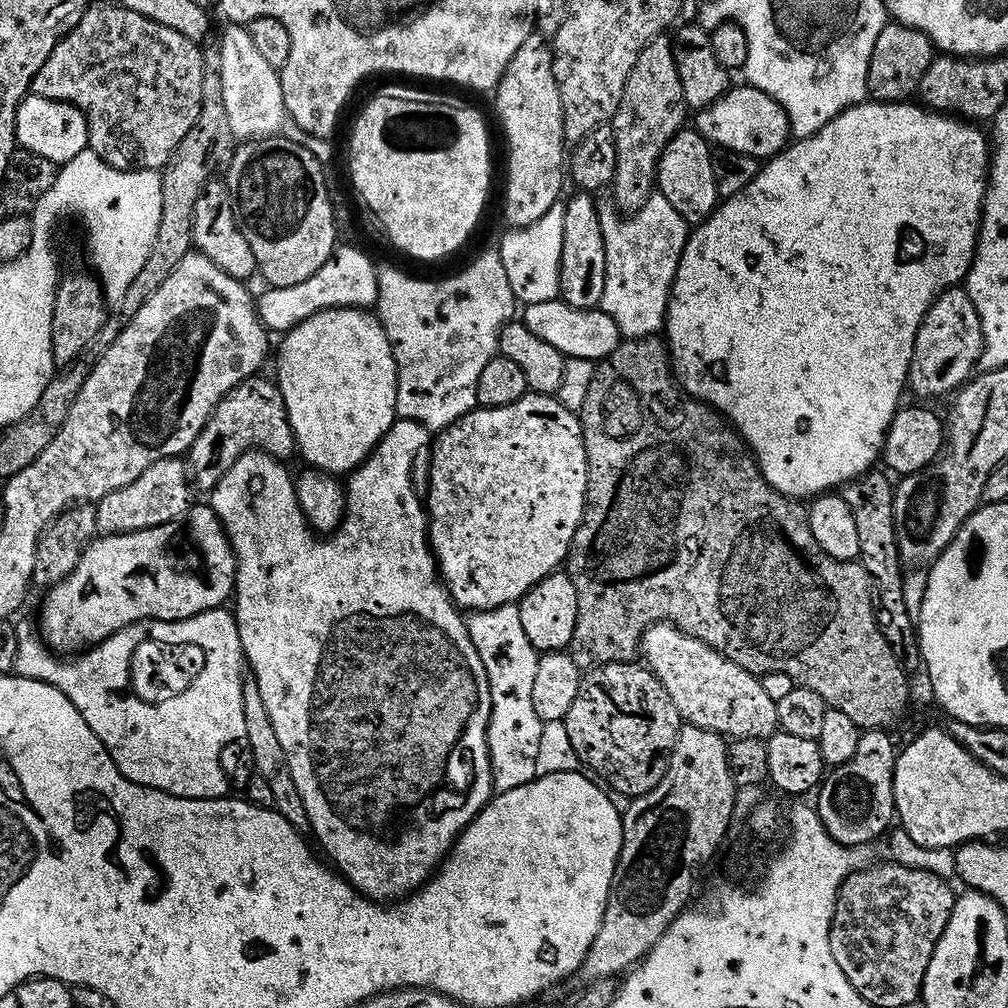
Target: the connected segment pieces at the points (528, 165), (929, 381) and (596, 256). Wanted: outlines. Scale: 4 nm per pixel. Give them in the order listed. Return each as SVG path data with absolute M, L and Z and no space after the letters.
M533 42L522 46L522 50L518 54L518 58L514 58L514 62L509 66L507 74L504 76L504 80L500 83L498 91L495 93L494 99L496 99L496 108L500 111L500 124L504 127L504 136L508 139L508 181L504 184L504 220L507 223L506 226L509 229L517 229L530 227L532 224L536 224L540 218L540 214L551 210L556 204L561 203L562 196L560 191L563 190L564 184L560 181L560 172L552 165L552 155L556 152L556 147L559 146L563 140L566 140L566 125L564 123L564 93L562 91L562 85L558 79L557 73L552 73L552 56L544 48L539 48L539 43Z
M949 290L944 293L936 302L935 311L948 312L939 320L936 314L929 315L924 321L918 338L916 339L916 349L912 359L912 368L908 371L907 383L920 396L944 396L947 392L952 392L955 388L960 388L972 376L972 371L977 371L980 363L980 356L985 350L984 325L980 323L980 316L967 295L960 290Z
M576 196L572 201L567 201L567 208L565 210L565 246L562 251L561 260L561 290L560 295L562 300L569 304L569 306L578 309L599 309L602 298L604 297L604 291L606 290L606 246L604 245L604 231L600 225L600 217L602 215L601 209L596 209L596 204L588 196Z

